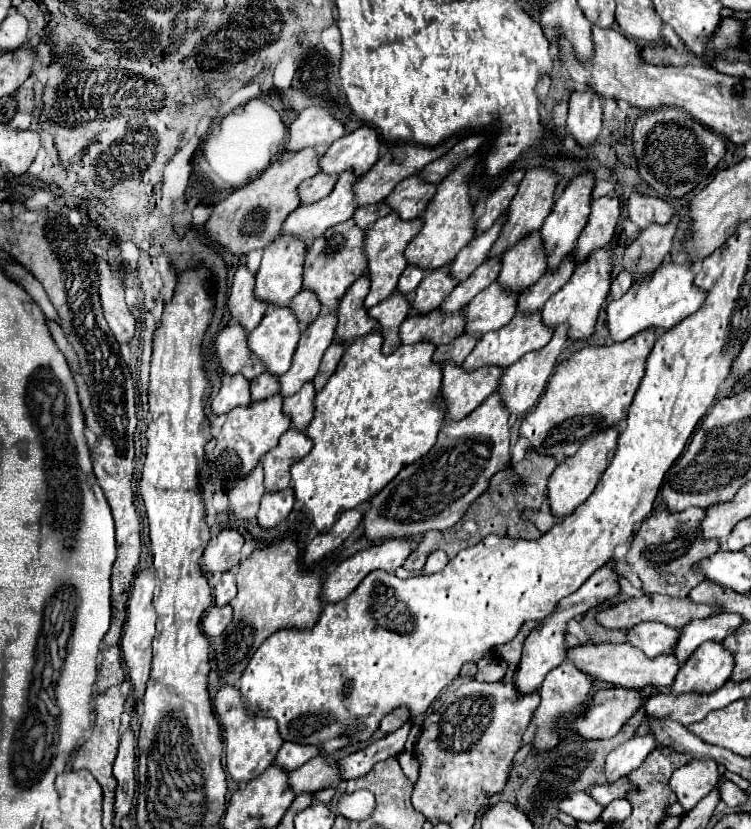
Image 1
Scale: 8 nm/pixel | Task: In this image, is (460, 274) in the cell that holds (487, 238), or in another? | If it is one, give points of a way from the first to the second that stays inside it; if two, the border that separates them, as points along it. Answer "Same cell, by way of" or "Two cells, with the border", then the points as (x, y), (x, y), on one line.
Same cell, by way of (471, 257)

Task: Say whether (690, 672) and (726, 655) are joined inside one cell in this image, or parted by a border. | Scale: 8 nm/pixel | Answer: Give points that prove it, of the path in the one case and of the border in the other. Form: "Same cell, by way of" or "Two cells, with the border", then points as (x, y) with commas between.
Same cell, by way of (694, 676), (717, 661)

